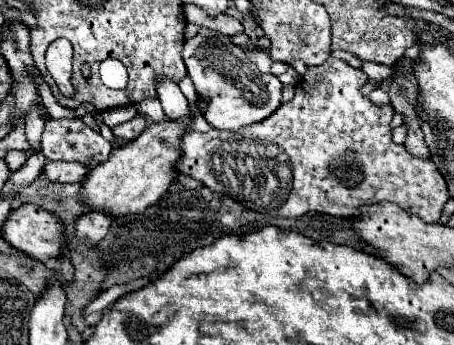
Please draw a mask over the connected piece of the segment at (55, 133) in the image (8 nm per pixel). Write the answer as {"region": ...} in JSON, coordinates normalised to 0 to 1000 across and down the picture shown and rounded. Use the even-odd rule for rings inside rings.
{"region":[[[108,348],[90,394],[106,467],[178,470],[196,487],[231,470],[249,423],[178,348]]]}

